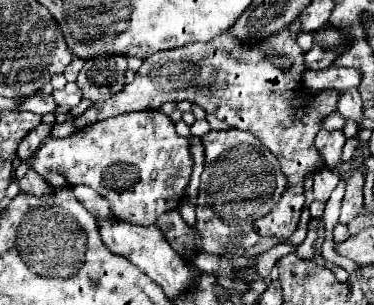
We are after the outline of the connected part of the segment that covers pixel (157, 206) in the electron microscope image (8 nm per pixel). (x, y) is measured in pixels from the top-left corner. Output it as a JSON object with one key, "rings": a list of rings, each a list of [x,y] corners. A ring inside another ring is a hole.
{"rings":[[[143,110],[101,120],[69,138],[49,136],[37,150],[37,156],[33,156],[31,166],[37,174],[43,176],[45,182],[53,186],[91,186],[99,196],[109,200],[111,212],[129,224],[153,226],[161,214],[179,208],[183,190],[187,188],[193,170],[193,158],[189,152],[189,138],[181,138],[175,132],[175,124],[167,114],[163,114],[161,110]]]}

